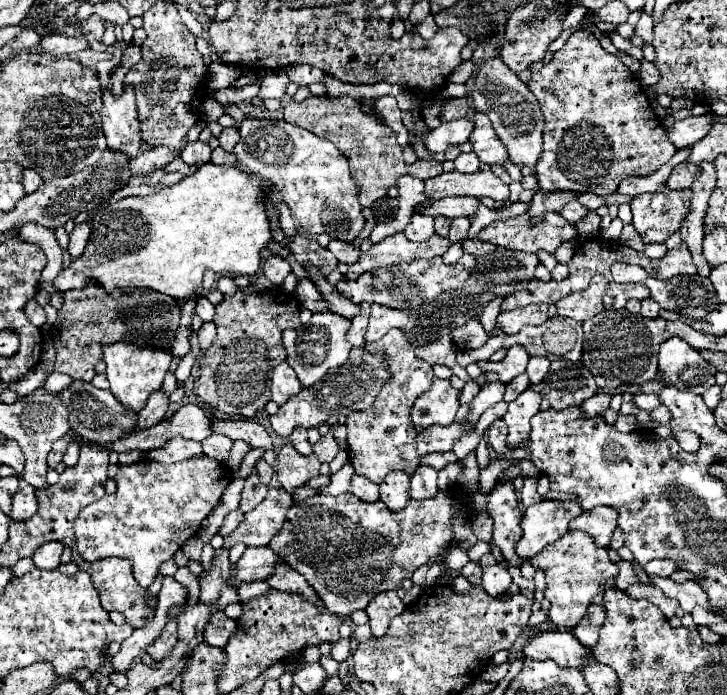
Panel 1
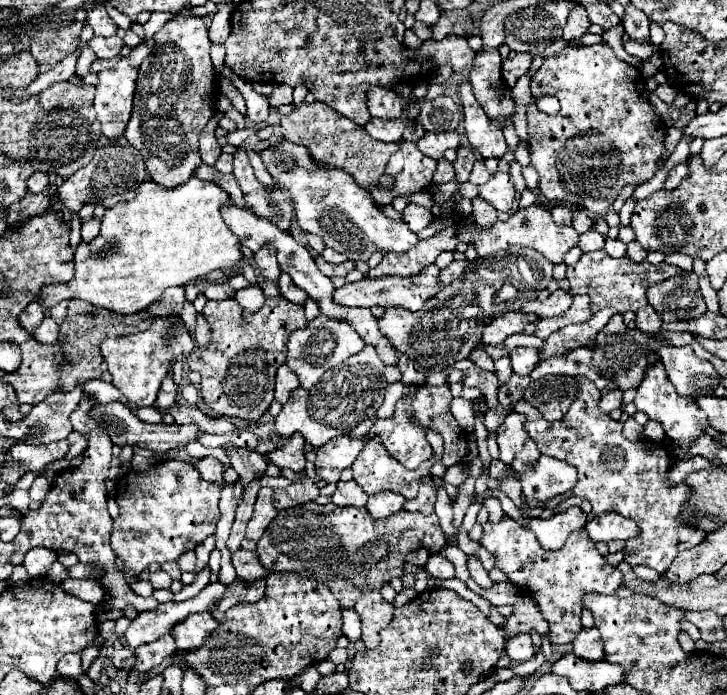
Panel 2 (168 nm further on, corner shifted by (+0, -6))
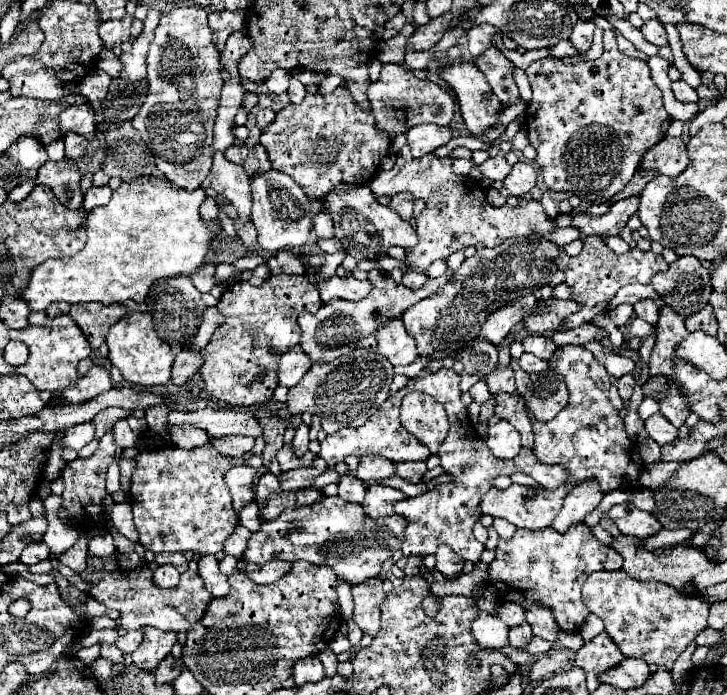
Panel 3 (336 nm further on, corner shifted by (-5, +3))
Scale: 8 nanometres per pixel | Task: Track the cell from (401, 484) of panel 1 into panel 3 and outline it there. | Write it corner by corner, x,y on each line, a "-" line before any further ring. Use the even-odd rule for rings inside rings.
375,484
367,488
365,494
365,514
369,514
371,518
381,518
381,516
389,516
393,514
393,506
395,502
407,498
401,490
391,488
391,486
383,486
383,484

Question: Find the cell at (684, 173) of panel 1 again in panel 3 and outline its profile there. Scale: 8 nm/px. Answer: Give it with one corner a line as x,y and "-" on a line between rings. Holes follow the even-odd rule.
665,138
645,152
641,158
641,168
659,170
669,178
679,176
689,166
689,154
681,138

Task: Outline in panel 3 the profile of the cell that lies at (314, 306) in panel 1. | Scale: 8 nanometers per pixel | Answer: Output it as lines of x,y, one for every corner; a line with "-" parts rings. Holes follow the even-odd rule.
277,252
267,262
271,274
305,274
303,264
291,252

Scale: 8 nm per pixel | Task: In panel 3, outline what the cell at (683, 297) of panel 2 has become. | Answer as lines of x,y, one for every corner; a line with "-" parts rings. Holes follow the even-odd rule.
683,256
669,266
665,274
657,274
651,286
661,294
665,306
683,318
707,306
711,294
711,282
707,268
693,256

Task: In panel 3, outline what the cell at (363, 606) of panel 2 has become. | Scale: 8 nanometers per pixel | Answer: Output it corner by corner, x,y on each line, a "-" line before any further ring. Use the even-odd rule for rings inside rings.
369,578
353,586
353,602
355,602
353,620
365,634
373,638
379,632
379,614
383,600
385,592
383,592
383,582
379,578

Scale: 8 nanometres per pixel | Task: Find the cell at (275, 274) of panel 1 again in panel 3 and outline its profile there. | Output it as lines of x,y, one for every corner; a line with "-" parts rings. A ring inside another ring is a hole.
269,170
263,174
251,176
251,192
253,192
253,212
251,220
259,232
259,246
269,254
277,254
277,250
287,250
301,246
309,240
311,232
311,208
307,194
289,178
285,172

